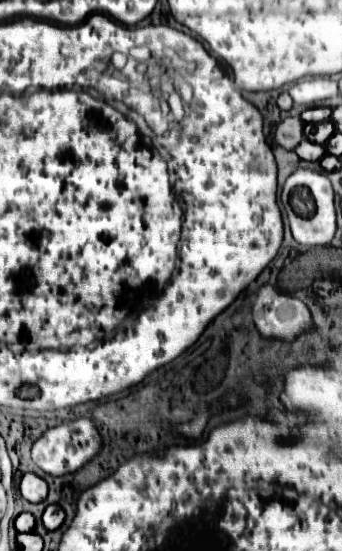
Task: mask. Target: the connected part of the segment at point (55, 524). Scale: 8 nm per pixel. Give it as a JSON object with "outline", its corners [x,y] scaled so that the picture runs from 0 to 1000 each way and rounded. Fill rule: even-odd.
{"outline":[[[140,917],[129,935],[123,935],[123,949],[140,964],[164,964],[187,946],[187,924],[175,917]]]}

